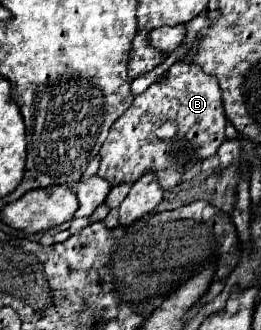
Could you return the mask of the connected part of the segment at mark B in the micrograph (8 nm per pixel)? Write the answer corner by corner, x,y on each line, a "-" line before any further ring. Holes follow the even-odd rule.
195,39
187,55
175,61
161,81
155,81
141,95
135,95
133,105
113,123
109,137
99,149
101,165
97,171
97,175
109,181
111,187
135,183
143,173
153,171
161,189
173,191
193,165
213,157
225,141
227,117
221,105
221,89
215,77
209,77
197,63
193,63
197,47
199,41
-
165,123
175,125
171,137
159,137
157,133

